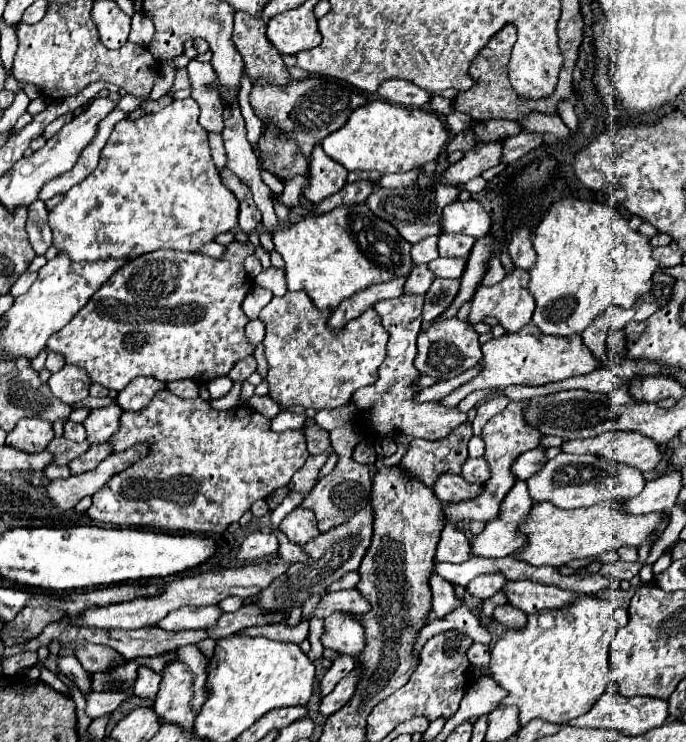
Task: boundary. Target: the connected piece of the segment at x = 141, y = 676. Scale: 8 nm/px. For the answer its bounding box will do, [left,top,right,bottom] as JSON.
[134,666,162,700]

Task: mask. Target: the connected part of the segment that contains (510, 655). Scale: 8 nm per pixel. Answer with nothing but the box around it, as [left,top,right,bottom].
[490,596,618,724]

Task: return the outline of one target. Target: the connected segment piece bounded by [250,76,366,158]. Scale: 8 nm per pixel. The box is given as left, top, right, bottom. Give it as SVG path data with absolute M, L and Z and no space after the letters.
M314 76L306 80L292 80L286 88L268 84L266 80L254 82L254 88L250 92L250 104L256 112L256 116L264 122L272 122L276 126L284 126L286 138L294 138L302 154L310 158L314 144L322 142L328 134L342 128L348 120L348 116L362 104L366 104L366 98L350 84L326 76Z

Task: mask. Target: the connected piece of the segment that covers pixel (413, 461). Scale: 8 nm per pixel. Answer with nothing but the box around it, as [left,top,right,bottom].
[398,422,472,488]

